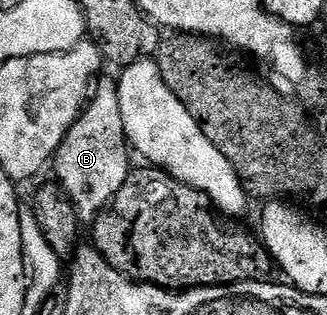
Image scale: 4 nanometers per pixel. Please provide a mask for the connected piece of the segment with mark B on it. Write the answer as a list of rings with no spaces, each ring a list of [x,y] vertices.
[[[113,79],[101,80],[97,81],[98,89],[96,84],[92,99],[83,107],[78,121],[72,125],[54,151],[52,161],[52,169],[58,175],[57,183],[74,203],[78,219],[82,222],[97,220],[98,214],[114,201],[116,194],[120,194],[120,186],[124,186],[132,170],[132,152],[124,130],[124,114],[120,114],[118,85]]]

